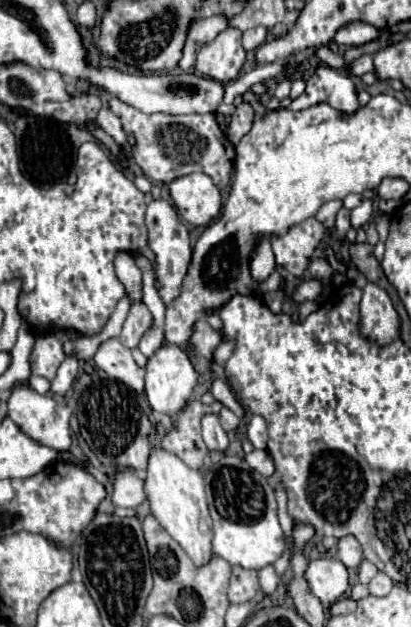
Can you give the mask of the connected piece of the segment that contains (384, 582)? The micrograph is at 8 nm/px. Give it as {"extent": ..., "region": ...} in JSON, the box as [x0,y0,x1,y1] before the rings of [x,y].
{"extent":[369,573,393,597],"region":[[[377,573],[375,579],[371,579],[369,583],[369,593],[375,597],[385,597],[393,587],[393,581],[385,575],[385,573]]]}

